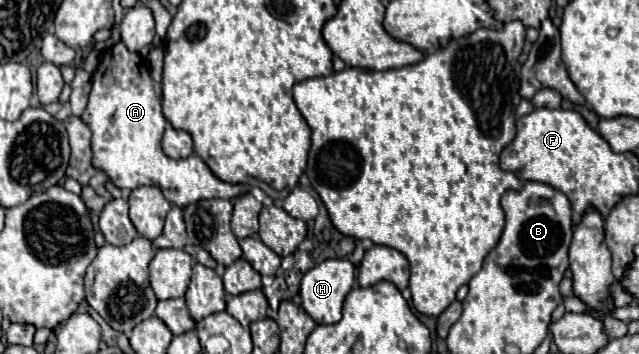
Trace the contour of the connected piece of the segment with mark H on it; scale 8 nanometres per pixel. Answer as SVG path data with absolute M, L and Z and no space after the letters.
M324 260L322 264L308 270L300 282L300 298L304 310L316 324L334 324L342 318L342 304L354 284L354 264L350 260Z

